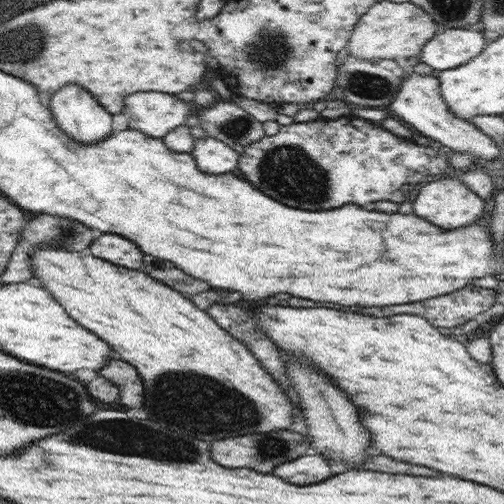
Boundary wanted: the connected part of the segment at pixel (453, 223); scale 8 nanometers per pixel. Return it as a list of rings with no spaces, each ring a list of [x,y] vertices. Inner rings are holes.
[[[449,173],[442,176],[441,179],[434,180],[434,182],[430,180],[426,186],[422,186],[412,206],[414,206],[416,216],[426,218],[428,222],[434,222],[436,226],[460,228],[483,214],[485,202],[466,183],[462,182],[462,179]]]

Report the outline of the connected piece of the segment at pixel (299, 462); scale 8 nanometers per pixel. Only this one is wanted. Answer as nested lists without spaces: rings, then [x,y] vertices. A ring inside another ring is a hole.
[[[318,454],[302,456],[302,458],[296,458],[294,462],[284,462],[274,470],[274,474],[298,486],[306,486],[310,482],[322,482],[332,476],[330,464],[326,462],[326,458]]]

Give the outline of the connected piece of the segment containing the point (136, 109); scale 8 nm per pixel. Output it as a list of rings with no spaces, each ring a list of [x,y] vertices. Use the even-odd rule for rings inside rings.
[[[162,92],[130,94],[123,100],[122,114],[128,118],[128,129],[140,130],[152,138],[162,138],[170,130],[184,125],[188,114],[195,114],[193,103],[183,102]]]

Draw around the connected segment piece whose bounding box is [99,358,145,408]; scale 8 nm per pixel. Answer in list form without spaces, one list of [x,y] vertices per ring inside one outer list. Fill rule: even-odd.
[[[112,358],[112,362],[106,364],[102,368],[102,372],[99,371],[99,374],[110,379],[110,382],[118,386],[121,404],[128,406],[128,408],[143,408],[144,386],[142,386],[142,380],[140,380],[134,366],[130,366],[128,362]]]

